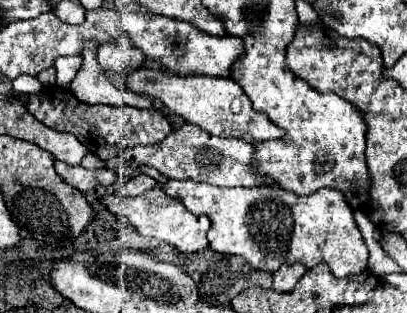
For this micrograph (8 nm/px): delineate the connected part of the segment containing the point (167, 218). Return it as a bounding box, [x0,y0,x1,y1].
[103,186,211,254]

